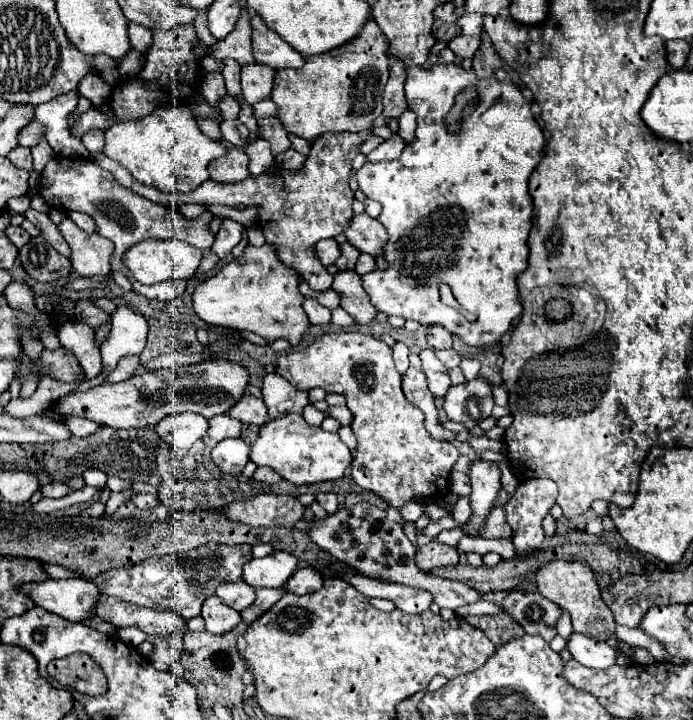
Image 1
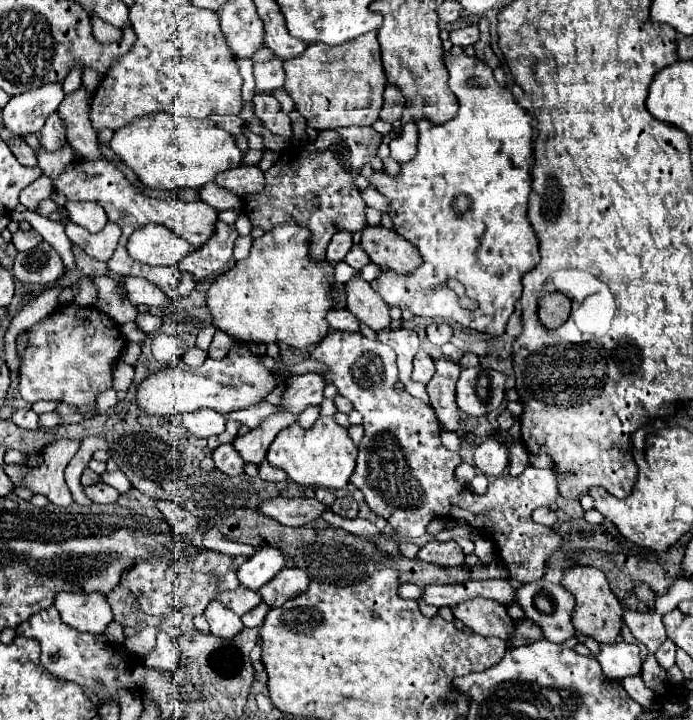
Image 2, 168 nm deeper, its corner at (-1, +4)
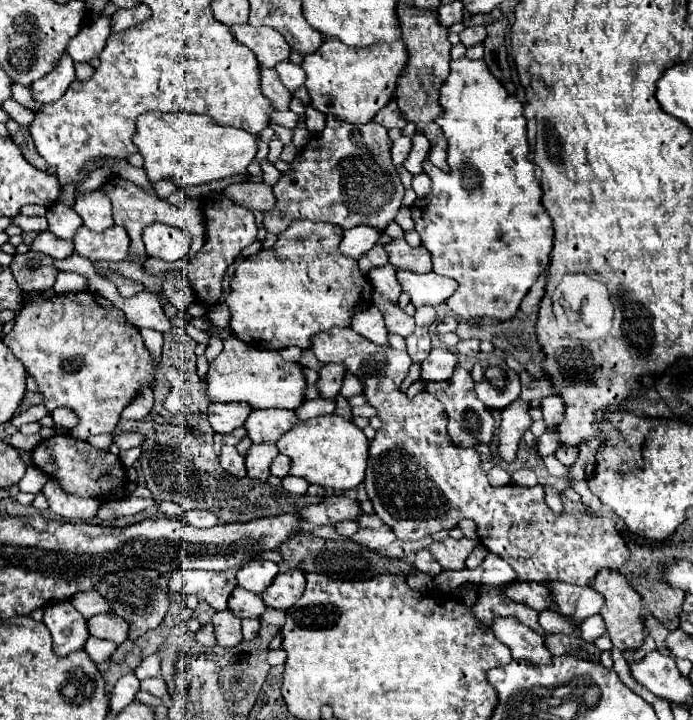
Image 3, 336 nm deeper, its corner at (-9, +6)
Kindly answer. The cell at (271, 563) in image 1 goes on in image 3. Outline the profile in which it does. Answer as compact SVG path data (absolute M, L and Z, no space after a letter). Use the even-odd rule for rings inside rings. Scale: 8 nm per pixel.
M256 559L256 561L250 561L248 565L244 565L242 569L238 569L236 581L238 581L238 587L260 595L272 583L272 579L276 575L278 575L276 563L266 561L266 559Z

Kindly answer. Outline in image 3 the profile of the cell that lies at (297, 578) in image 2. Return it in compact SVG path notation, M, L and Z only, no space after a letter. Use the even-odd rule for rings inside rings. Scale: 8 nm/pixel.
M290 569L274 577L272 585L266 589L266 593L262 593L262 599L268 607L286 611L302 597L304 585L306 585L304 573L298 569Z

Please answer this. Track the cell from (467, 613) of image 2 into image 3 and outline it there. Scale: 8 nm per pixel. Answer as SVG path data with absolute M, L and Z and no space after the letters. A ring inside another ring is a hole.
M514 617L496 619L492 625L492 631L502 643L510 647L514 659L524 659L536 665L550 665L552 655L546 649L544 639L530 627L516 621Z

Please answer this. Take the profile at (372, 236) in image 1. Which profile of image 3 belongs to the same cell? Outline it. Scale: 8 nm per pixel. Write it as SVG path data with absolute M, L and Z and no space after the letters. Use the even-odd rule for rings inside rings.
M394 239L384 247L390 255L390 263L396 269L412 271L412 273L428 273L432 271L432 261L430 253L420 245L420 247L410 247L404 239Z

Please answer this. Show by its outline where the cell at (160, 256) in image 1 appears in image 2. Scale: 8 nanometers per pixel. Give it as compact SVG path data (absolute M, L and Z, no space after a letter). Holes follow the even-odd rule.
M164 225L136 229L126 247L130 257L144 265L178 265L190 253L190 243Z

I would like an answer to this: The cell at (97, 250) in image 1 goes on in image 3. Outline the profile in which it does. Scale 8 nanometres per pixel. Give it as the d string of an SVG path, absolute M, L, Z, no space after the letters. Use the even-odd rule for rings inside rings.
M80 227L76 237L74 237L74 249L82 257L96 261L96 259L106 259L106 261L122 261L128 257L128 233L124 227L110 227L102 233L94 233L86 227Z

